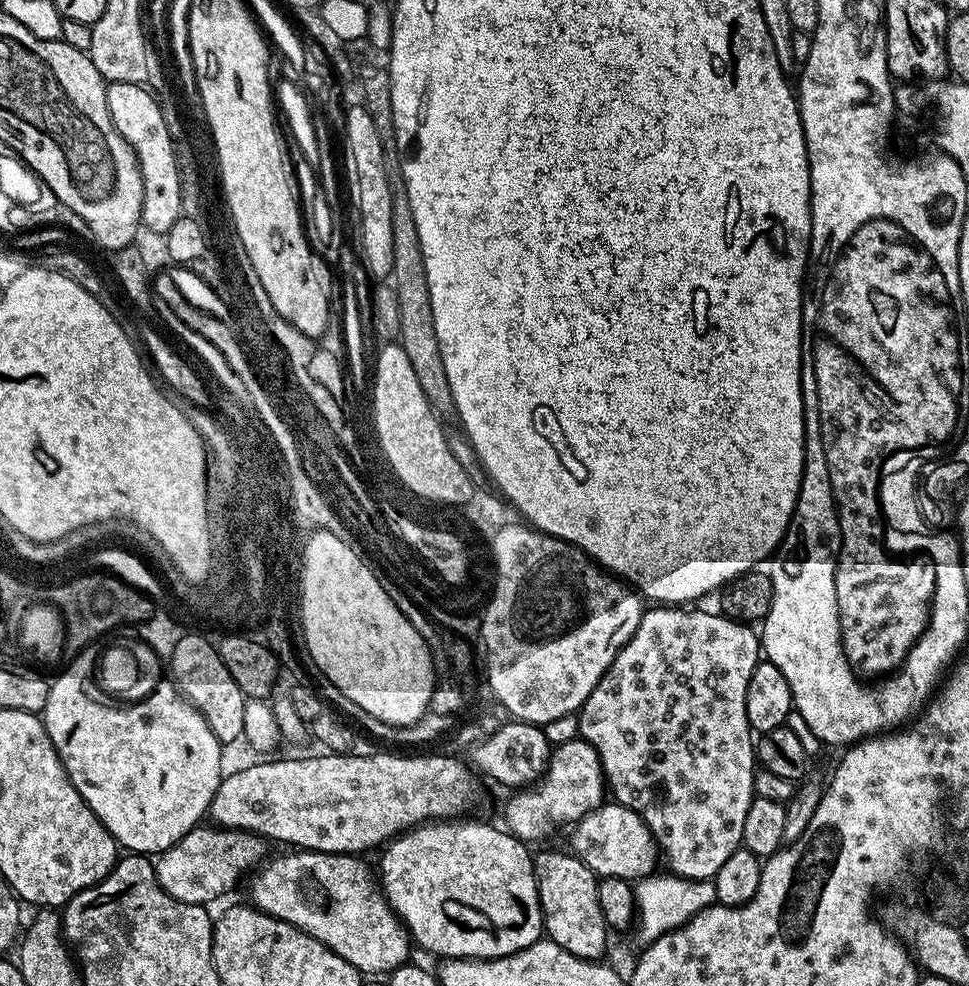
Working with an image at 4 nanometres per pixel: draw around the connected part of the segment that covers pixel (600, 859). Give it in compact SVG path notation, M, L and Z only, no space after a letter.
M605 802L599 808L587 812L580 820L575 821L573 828L576 829L572 832L571 851L591 872L595 872L597 877L613 876L636 882L643 877L653 875L655 868L652 867L656 864L656 856L658 860L658 845L650 829L644 825L638 814L634 814L634 810L615 802Z

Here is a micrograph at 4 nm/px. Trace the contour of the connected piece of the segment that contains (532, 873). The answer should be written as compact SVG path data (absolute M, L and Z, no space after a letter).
M454 818L450 821L445 822L429 822L426 824L421 824L407 832L401 832L399 836L387 841L383 845L382 851L379 853L380 856L380 872L378 868L378 883L380 885L380 891L384 893L384 897L388 900L388 905L395 910L396 916L404 924L405 928L408 930L409 937L413 941L416 940L425 948L428 952L433 952L434 955L440 956L439 958L475 958L477 960L492 960L495 956L509 956L514 954L518 950L522 950L526 946L530 946L535 940L541 939L542 933L544 932L544 919L540 913L540 899L538 898L538 890L536 889L536 870L534 867L534 856L530 851L528 853L529 845L525 841L517 840L511 832L505 830L503 827L495 828L492 824L463 824L465 821L460 818Z

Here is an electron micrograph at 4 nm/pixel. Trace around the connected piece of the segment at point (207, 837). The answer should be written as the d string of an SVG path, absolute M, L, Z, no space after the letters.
M219 826L204 827L190 829L178 843L159 853L154 863L156 877L166 894L187 904L208 906L211 900L226 895L244 875L247 877L253 869L263 865L269 855L269 845L263 836L255 836L253 832Z

